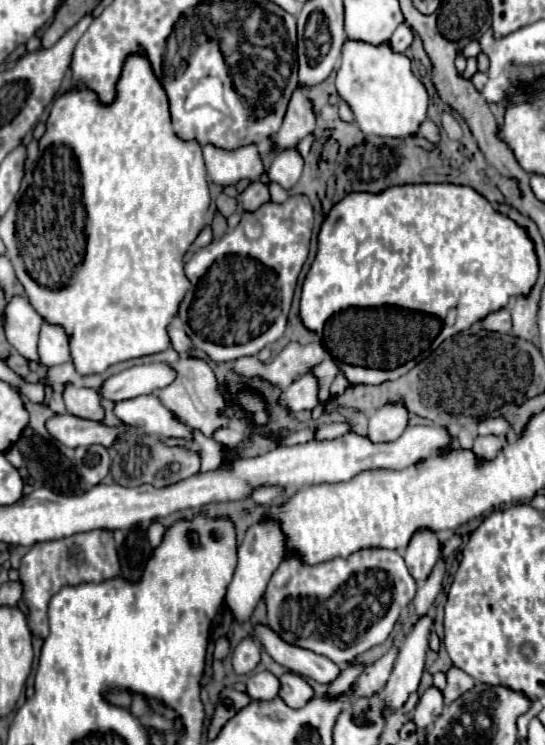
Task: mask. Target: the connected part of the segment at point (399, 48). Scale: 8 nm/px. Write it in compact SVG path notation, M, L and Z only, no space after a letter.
M401 23L401 25L395 29L395 33L391 35L389 47L391 47L395 53L405 53L405 49L411 45L411 41L413 41L411 29L409 29L405 23Z

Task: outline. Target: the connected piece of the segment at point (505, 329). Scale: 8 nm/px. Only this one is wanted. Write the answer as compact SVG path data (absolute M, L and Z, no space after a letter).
M499 309L495 313L491 313L485 321L483 321L485 329L489 331L499 331L499 333L509 333L511 331L511 315L507 309Z

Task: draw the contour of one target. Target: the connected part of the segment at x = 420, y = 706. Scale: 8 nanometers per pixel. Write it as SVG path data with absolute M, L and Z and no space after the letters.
M429 687L415 707L413 723L417 727L427 727L441 715L441 709L443 709L443 693L435 687Z

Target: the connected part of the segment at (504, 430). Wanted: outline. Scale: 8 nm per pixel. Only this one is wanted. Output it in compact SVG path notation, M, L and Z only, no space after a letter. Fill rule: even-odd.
M499 417L499 419L493 419L493 423L491 423L491 427L489 427L489 433L491 433L491 435L507 435L509 429L511 429L509 421L507 421L505 417Z

